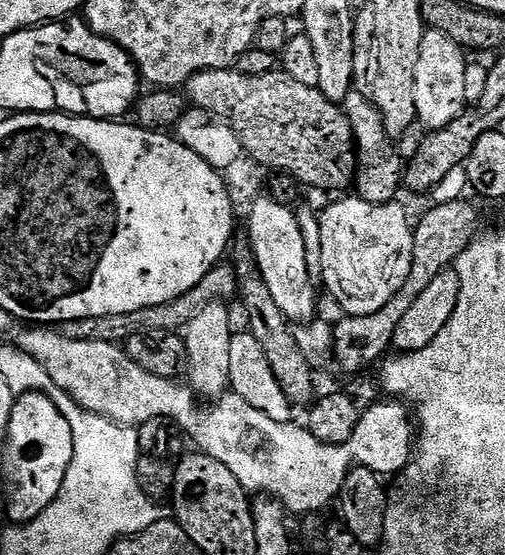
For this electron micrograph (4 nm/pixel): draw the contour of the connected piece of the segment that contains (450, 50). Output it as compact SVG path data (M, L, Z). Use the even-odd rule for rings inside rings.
M429 28L423 34L423 42L419 42L419 62L415 62L415 74L413 75L413 86L415 88L415 110L417 111L417 119L423 125L426 124L426 129L436 130L447 126L451 122L455 122L455 118L459 118L462 112L465 111L467 107L467 101L465 98L465 66L467 63L467 52L466 49L461 48L456 44L451 38L447 38L447 34L443 34L439 30L434 28Z

